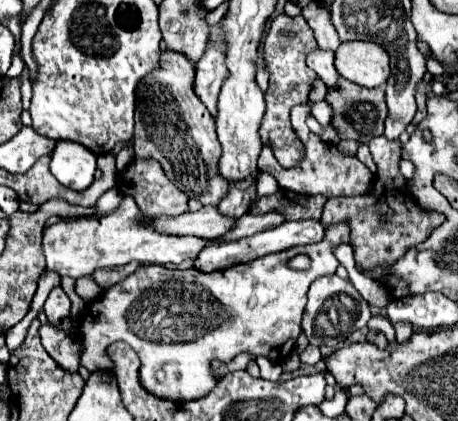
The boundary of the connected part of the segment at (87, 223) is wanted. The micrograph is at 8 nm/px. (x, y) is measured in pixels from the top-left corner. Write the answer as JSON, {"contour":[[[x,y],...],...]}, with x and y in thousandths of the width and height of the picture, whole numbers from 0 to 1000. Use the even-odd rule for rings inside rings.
{"contour":[[[273,466],[264,489],[238,508],[216,518],[168,518],[168,523],[133,523],[94,546],[94,608],[103,622],[103,641],[124,646],[129,656],[177,660],[203,651],[212,637],[229,632],[269,632],[290,618],[308,627],[395,627],[408,613],[430,613],[448,570],[421,561],[360,561],[338,551],[330,537],[303,532],[308,504],[290,475],[290,466]]]}

